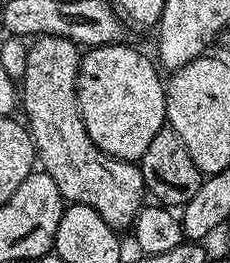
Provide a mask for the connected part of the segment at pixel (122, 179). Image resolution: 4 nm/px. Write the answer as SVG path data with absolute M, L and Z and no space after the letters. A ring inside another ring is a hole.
M43 35L35 38L28 47L28 69L24 69L24 77L20 80L20 107L26 110L24 122L30 128L34 139L34 150L41 170L56 181L56 189L60 189L63 200L67 204L79 203L88 205L108 221L115 231L125 232L134 222L138 210L144 205L142 198L147 198L148 192L144 185L142 168L137 162L129 159L117 159L104 153L88 137L88 129L84 129L84 121L80 117L78 104L78 66L82 63L82 55L77 43L71 39L56 35Z

